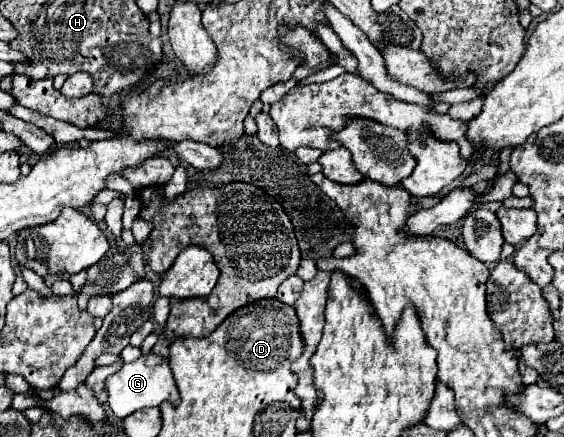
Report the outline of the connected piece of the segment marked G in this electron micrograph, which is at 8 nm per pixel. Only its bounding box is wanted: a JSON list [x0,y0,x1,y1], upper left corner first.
[105,353,179,419]

